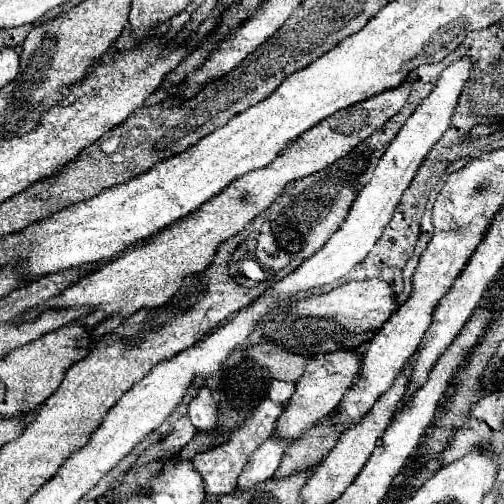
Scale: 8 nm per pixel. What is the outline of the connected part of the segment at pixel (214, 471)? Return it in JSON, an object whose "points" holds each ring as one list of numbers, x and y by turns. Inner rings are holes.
{"points":[[264,398,256,410,252,410,252,416,248,416,248,420,244,420,244,424,240,428,236,428,232,432,232,436,228,438,228,442,210,448,208,452,196,454,192,458,192,464,196,466,196,472,200,472,203,478,205,491,209,495,224,495,234,491,237,487,238,476,242,472,242,468,246,466,250,454,266,440,274,434,276,430,276,420,280,418,284,406,276,406,270,398]]}

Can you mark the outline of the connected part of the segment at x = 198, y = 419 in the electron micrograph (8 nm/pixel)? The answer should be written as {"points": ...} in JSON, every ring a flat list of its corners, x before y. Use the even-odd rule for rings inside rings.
{"points":[[202,386,198,390,198,394,192,398,192,402,188,404,188,416,190,416,192,424,196,426,196,430,200,430,200,432,208,432,216,426,218,408,216,408,216,402,214,402,208,386]]}

